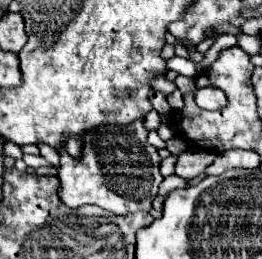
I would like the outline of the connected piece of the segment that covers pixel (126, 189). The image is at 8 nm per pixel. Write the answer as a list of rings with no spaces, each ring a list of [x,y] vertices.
[[[136,119],[128,125],[100,125],[96,129],[90,129],[80,135],[82,141],[82,155],[80,159],[68,155],[64,149],[60,149],[60,167],[58,167],[58,195],[60,199],[72,207],[78,209],[82,205],[98,205],[106,211],[126,215],[134,211],[150,211],[152,201],[158,195],[158,185],[162,183],[160,175],[160,155],[158,149],[148,143],[148,129],[144,127],[144,119]]]

